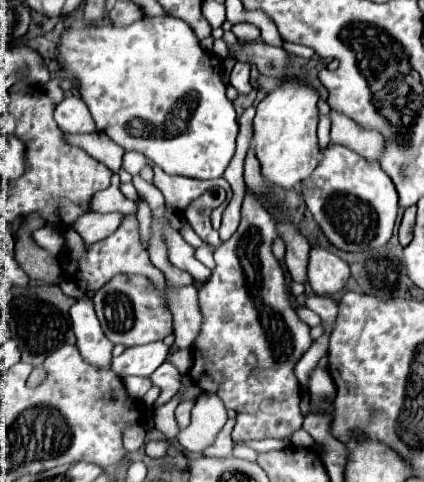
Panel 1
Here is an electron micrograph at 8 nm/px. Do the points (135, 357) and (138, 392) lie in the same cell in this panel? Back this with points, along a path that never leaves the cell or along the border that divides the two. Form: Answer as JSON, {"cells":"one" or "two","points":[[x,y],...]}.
{"cells":"two","points":[[123,379],[130,376],[139,376],[146,378],[150,377]]}

